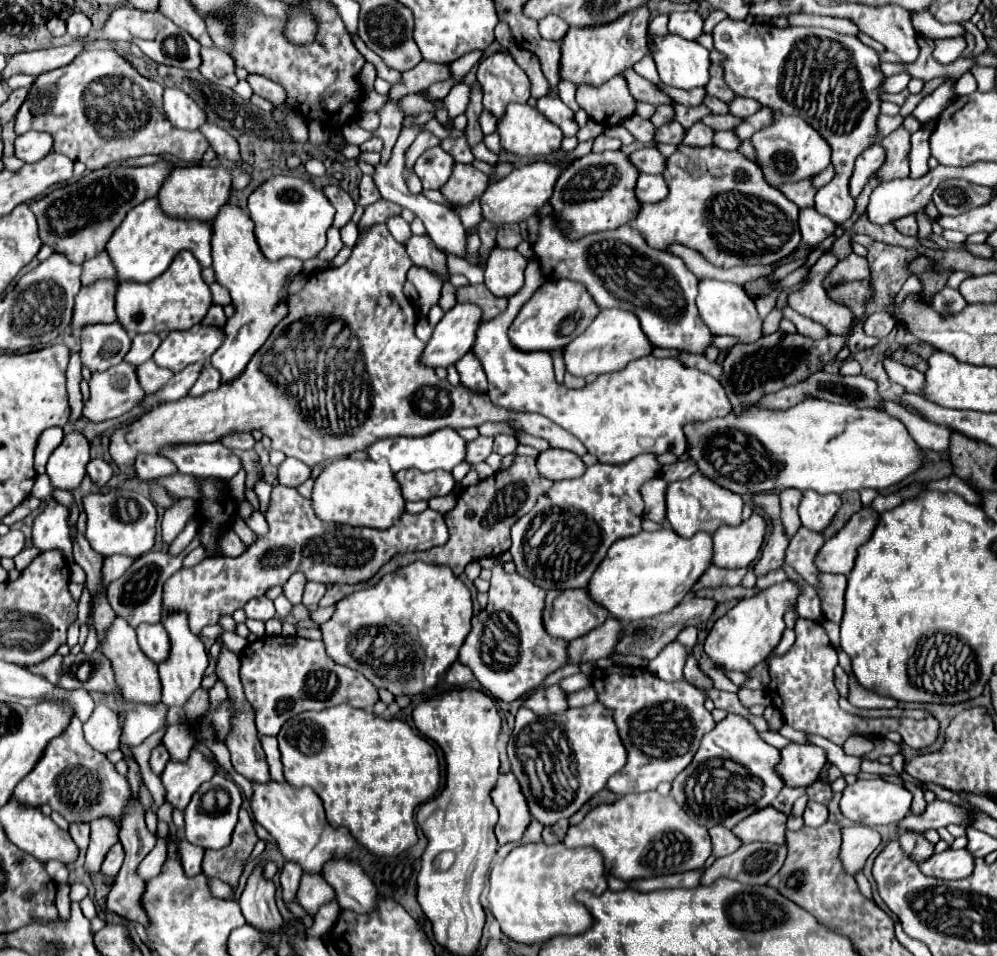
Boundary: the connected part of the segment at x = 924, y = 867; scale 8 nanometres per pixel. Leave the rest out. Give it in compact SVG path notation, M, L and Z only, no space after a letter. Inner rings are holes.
M949 848L941 854L933 854L919 868L925 876L943 878L943 880L961 880L971 876L975 868L975 858L971 856L971 852L967 852L967 848L961 850Z

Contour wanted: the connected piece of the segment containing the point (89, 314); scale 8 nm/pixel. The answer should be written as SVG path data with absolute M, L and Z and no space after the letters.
M95 280L89 286L83 286L75 298L73 310L73 330L79 332L87 324L97 322L115 322L115 292L119 280Z

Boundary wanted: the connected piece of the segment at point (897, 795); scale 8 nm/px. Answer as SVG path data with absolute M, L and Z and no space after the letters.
M881 778L857 780L853 786L847 786L843 790L841 812L851 822L865 824L865 826L893 824L893 822L899 822L907 816L907 812L911 810L911 800L913 800L913 794L909 790L905 790L903 786L899 786L899 784L891 784L891 782L885 782Z

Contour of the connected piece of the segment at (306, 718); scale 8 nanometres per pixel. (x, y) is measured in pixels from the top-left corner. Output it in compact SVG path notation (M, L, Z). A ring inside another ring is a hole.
M339 704L339 706L333 706L329 710L321 710L321 712L301 712L299 716L287 720L287 724L283 724L279 736L279 750L281 750L281 760L283 760L283 774L285 774L285 780L293 786L311 786L317 796L323 800L323 806L325 806L325 812L327 812L327 820L331 822L331 826L335 828L347 828L349 834L363 846L367 848L367 852L375 854L375 856L399 856L401 852L405 852L407 848L411 848L415 842L417 842L417 828L415 828L415 808L419 804L423 804L427 798L431 798L437 788L439 788L439 760L437 760L437 754L435 754L435 748L423 740L419 734L415 734L411 730L411 726L407 726L405 722L401 720L385 720L385 718L379 718L375 716L373 712L367 712L367 710L357 710L357 708L351 708L349 704Z

